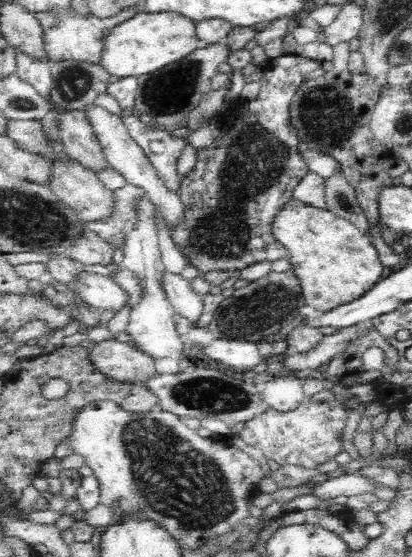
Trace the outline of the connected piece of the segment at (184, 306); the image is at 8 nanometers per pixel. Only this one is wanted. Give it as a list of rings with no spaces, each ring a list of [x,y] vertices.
[[[163,272],[160,287],[175,314],[187,318],[191,324],[197,322],[203,314],[203,297],[195,293],[188,280],[181,275]]]

